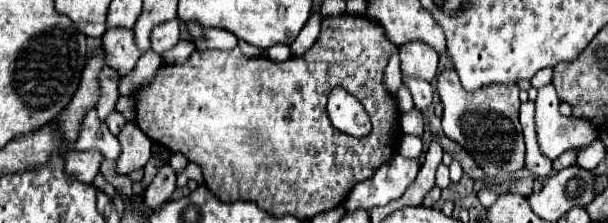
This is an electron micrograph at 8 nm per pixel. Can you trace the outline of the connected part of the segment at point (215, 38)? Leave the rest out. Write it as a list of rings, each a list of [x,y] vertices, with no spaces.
[[[187,27],[187,29],[199,51],[205,51],[205,49],[231,51],[233,47],[237,47],[237,37],[229,31],[219,31],[211,27]]]

